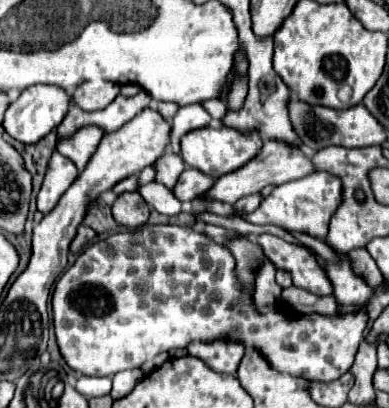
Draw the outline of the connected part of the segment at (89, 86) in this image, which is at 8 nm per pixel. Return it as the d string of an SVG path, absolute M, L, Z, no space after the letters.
M86 81L78 85L72 93L74 105L78 105L84 111L98 111L104 109L114 101L114 97L120 93L120 85L112 85L110 81Z

